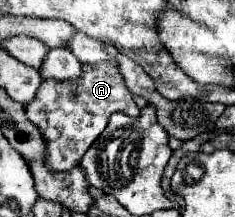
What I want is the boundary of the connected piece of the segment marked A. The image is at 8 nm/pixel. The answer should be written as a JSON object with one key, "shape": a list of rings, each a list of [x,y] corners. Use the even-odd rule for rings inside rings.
{"shape":[[[101,61],[95,65],[83,63],[81,75],[75,81],[43,79],[35,99],[29,105],[25,105],[27,119],[43,133],[47,145],[45,165],[51,171],[69,171],[77,167],[83,153],[105,131],[109,117],[115,111],[123,111],[131,117],[139,117],[141,113],[129,89],[125,87],[123,77],[115,67],[115,61]]]}

